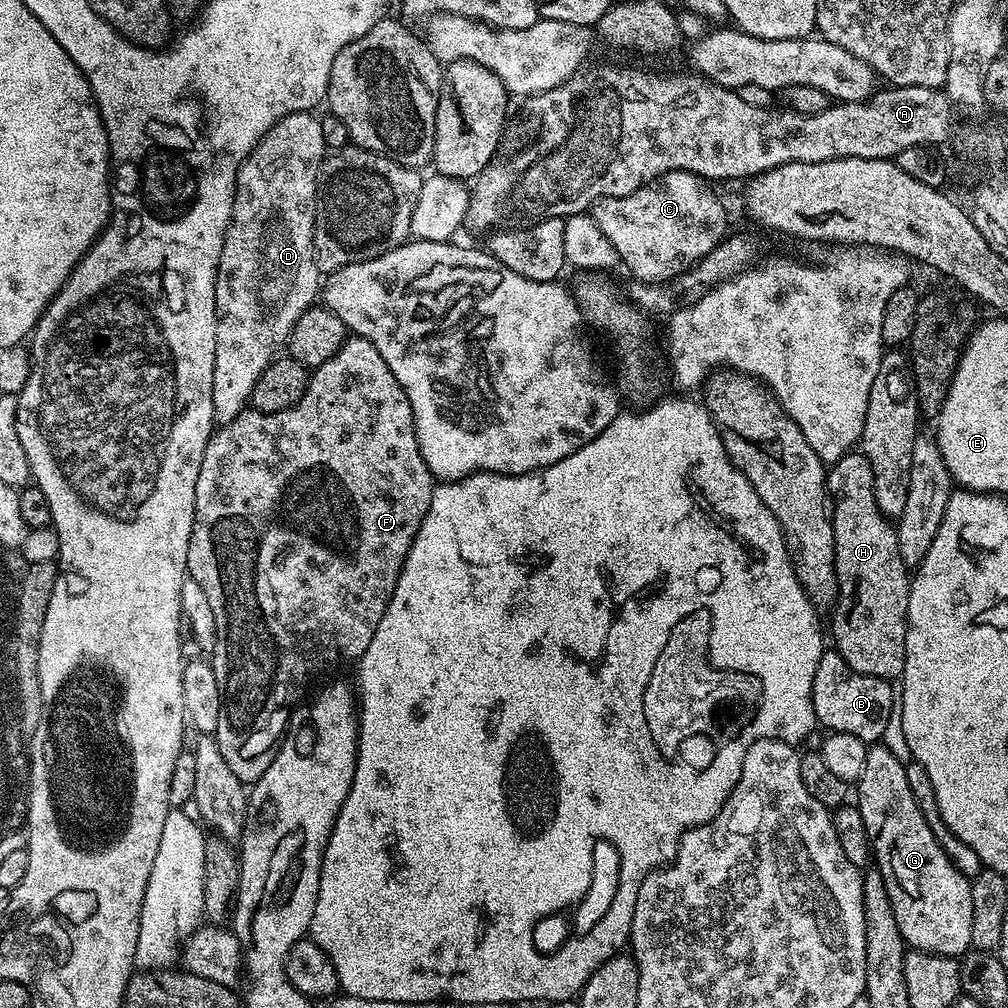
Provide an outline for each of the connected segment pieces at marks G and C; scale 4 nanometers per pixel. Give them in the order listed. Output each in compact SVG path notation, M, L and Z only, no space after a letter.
M883 742L873 743L866 754L866 767L862 769L862 778L854 785L854 800L862 814L862 822L866 822L866 834L872 843L874 860L886 882L886 894L890 894L890 906L894 906L894 918L898 921L898 930L905 945L918 952L933 952L939 956L960 958L972 948L972 885L969 877L964 877L952 865L952 860L944 853L935 830L928 825L928 820L912 793L912 784L908 781L906 769L906 764L899 761Z
M667 172L630 194L600 200L592 205L590 214L598 222L602 234L606 234L606 238L610 238L610 242L618 250L621 265L625 269L628 267L639 283L653 284L682 274L682 270L706 258L710 250L724 241L729 231L728 212L712 188L715 187L703 176L695 176L692 172Z

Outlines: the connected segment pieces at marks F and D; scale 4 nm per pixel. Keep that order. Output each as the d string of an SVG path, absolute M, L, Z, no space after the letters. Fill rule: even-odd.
M349 335L334 358L314 369L308 378L306 394L302 394L294 406L277 412L259 412L251 406L245 408L245 412L238 413L225 428L217 427L213 431L206 454L202 454L202 470L198 470L198 482L194 486L194 526L188 547L188 576L202 586L210 607L214 609L216 641L210 649L210 663L221 691L221 713L214 739L218 750L222 750L222 758L226 758L226 766L234 770L236 777L254 782L262 778L266 766L274 762L293 707L305 699L304 691L311 686L312 679L331 664L340 664L343 660L359 661L366 646L370 646L370 638L374 638L374 630L378 630L378 622L382 622L382 614L386 614L386 606L392 601L394 586L410 546L430 510L434 477L420 453L414 414L406 390L402 390L390 366L386 366L386 358L382 358L376 347L361 336Z
M295 112L286 114L286 118L279 120L269 132L254 146L251 154L244 159L236 175L236 193L232 203L232 217L222 242L222 254L218 258L216 267L216 285L214 286L214 302L216 303L216 345L214 346L214 390L213 396L244 396L251 397L258 378L277 359L282 345L292 332L292 327L302 318L305 310L317 303L322 292L322 273L316 265L316 251L314 250L314 230L316 229L316 184L320 181L320 167L326 159L326 149L322 142L321 117L312 112Z

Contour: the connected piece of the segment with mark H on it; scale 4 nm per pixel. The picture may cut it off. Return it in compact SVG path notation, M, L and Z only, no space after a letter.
M853 450L837 460L826 472L826 487L831 500L834 558L836 559L836 602L831 609L830 640L850 670L892 682L904 675L906 634L908 633L908 590L910 568L898 550L893 521L878 510L874 500L874 470L863 452Z

